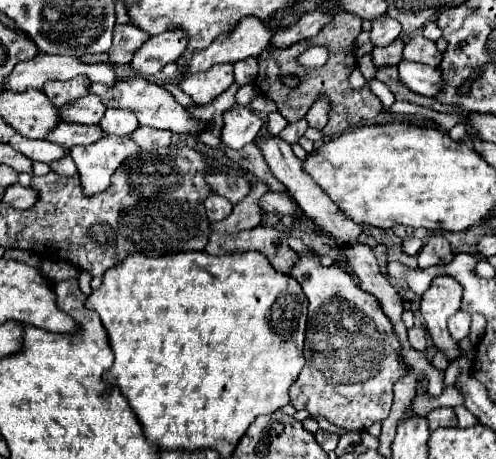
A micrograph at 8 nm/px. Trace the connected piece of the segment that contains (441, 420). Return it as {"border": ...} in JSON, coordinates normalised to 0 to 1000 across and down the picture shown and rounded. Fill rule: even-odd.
{"border":[[[875,889],[871,898],[859,902],[863,919],[867,919],[867,937],[879,937],[887,928],[923,928],[923,911],[915,902],[911,889]]]}

